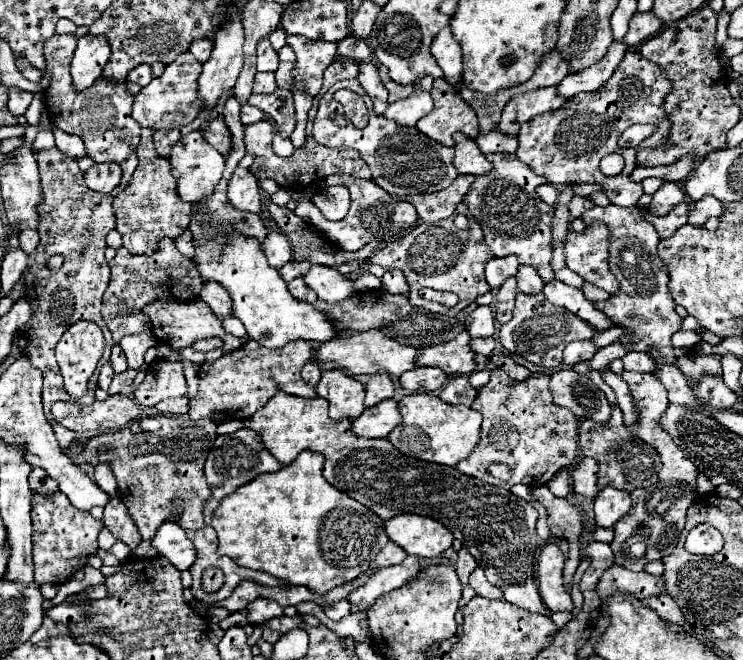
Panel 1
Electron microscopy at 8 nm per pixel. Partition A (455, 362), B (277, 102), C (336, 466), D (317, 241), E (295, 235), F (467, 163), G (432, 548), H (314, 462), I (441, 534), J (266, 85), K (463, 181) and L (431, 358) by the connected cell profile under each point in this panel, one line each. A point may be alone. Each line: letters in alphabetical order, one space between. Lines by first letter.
A L
B
C
D E
F
G I
H
J
K

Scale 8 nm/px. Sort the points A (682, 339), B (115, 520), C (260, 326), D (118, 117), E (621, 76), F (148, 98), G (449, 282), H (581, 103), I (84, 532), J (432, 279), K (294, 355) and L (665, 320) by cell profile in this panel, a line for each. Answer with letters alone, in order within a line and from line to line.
A
B
C
D
E H
F
G J
I
K
L

